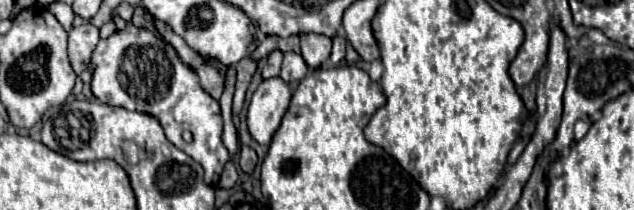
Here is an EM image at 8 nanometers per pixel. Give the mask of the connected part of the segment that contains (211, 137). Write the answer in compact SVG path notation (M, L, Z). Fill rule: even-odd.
M128 23L124 31L100 39L90 67L94 69L92 93L102 103L156 117L164 127L168 141L204 167L206 185L218 187L220 173L230 161L230 153L222 143L220 105L200 87L198 75L178 59L172 45L156 39L150 31L136 29ZM186 129L194 135L192 143L184 143L182 139L182 131Z

